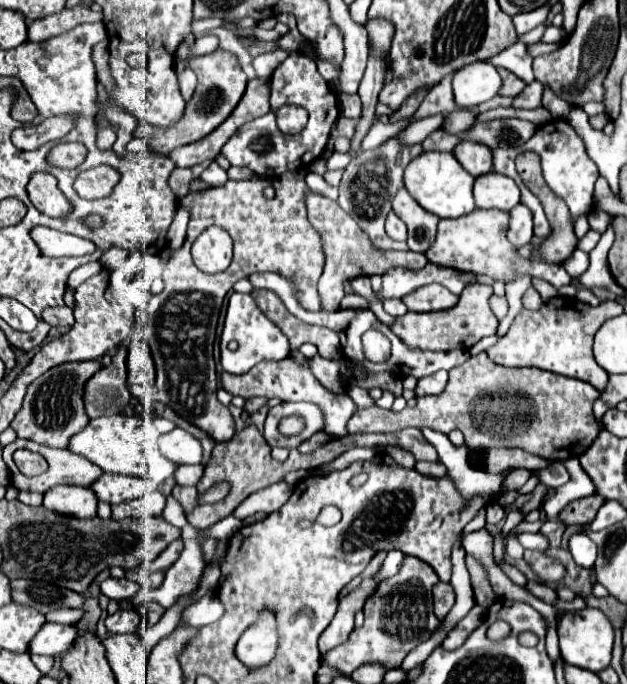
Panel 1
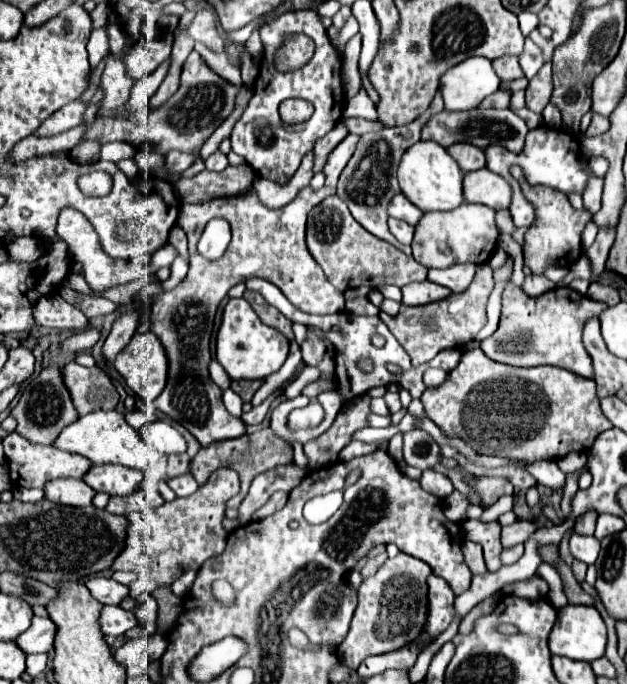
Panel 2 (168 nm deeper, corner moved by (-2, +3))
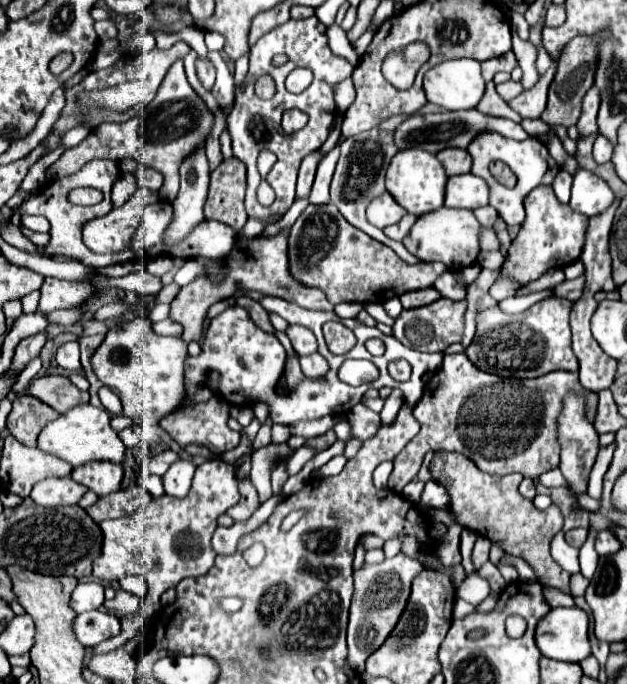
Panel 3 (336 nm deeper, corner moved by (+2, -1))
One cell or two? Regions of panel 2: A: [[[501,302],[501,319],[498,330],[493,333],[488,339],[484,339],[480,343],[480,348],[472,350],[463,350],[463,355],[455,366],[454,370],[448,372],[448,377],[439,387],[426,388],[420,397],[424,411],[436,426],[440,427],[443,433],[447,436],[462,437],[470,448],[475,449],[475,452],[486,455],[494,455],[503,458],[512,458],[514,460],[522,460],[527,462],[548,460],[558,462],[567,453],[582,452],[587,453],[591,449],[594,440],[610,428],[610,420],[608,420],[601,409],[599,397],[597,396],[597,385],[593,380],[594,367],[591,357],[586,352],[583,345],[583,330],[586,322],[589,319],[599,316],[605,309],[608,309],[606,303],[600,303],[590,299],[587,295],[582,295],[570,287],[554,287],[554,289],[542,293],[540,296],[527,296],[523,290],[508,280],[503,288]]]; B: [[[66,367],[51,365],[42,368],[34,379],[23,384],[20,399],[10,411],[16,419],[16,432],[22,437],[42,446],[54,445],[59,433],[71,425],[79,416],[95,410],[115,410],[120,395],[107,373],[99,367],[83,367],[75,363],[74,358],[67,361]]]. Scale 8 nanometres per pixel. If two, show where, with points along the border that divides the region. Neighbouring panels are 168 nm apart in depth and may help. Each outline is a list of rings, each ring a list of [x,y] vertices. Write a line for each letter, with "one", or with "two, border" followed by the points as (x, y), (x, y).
A: two, border (481, 347), (488, 357), (497, 362), (520, 367), (560, 366), (579, 376), (592, 379)
B: two, border (63, 370), (62, 380), (79, 415)

